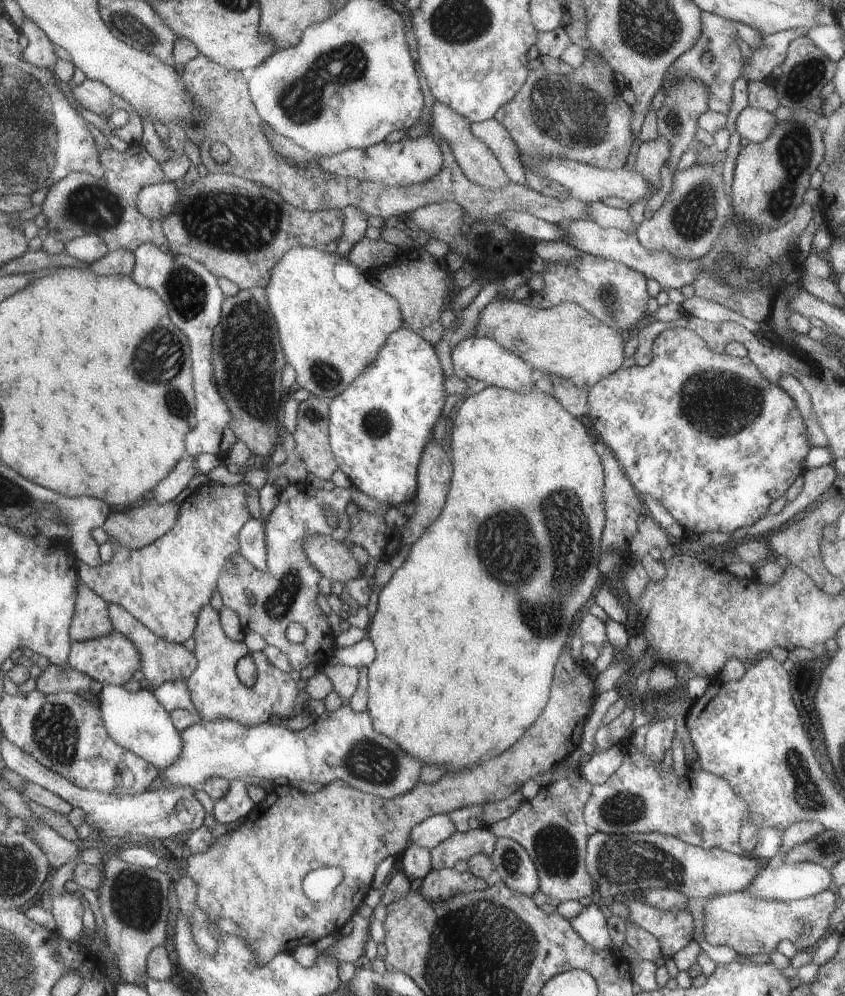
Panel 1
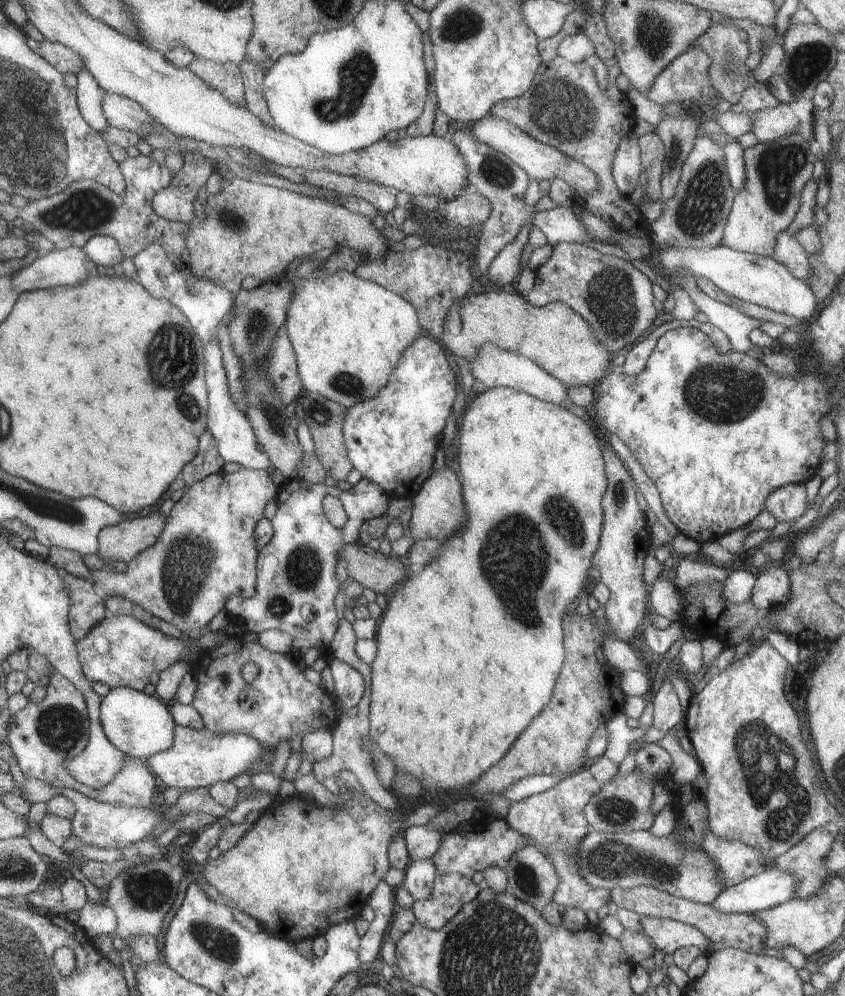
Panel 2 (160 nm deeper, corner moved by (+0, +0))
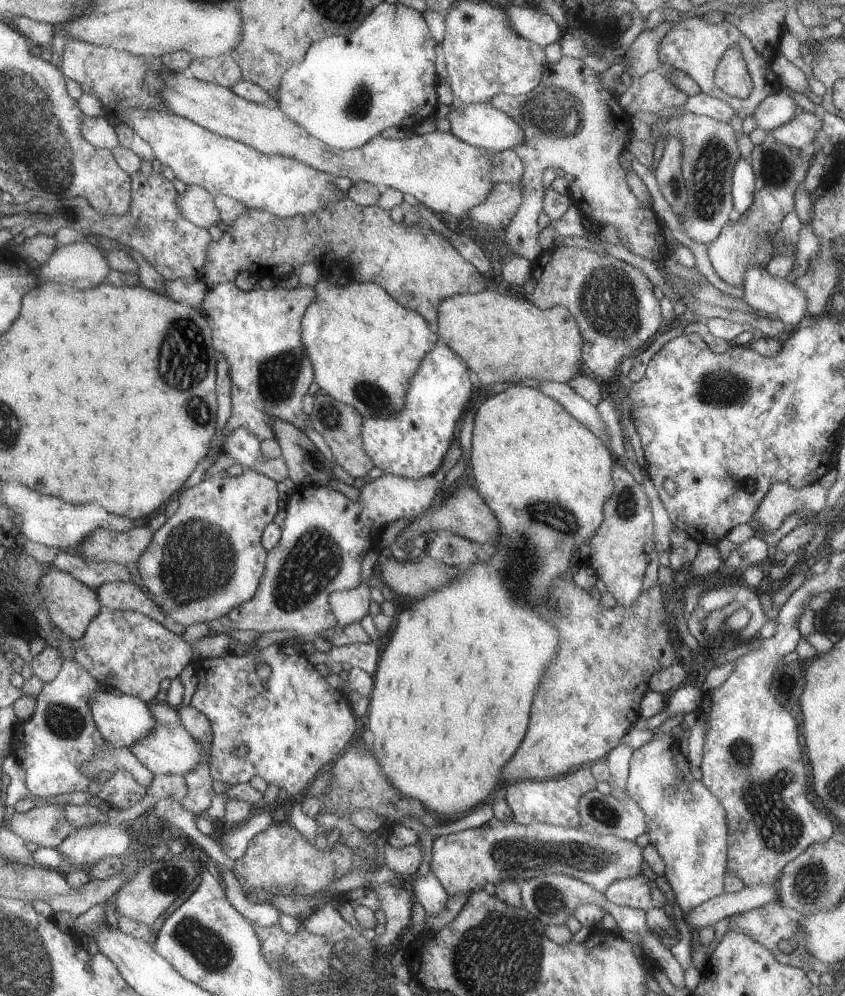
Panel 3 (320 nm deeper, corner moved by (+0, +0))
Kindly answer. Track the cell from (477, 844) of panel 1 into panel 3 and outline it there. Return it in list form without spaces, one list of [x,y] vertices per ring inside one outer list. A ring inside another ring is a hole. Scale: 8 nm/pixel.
[[[496,817],[480,827],[440,836],[433,840],[432,872],[450,897],[476,894],[486,884],[514,881],[518,886],[534,877],[566,875],[588,883],[601,893],[620,879],[638,877],[643,848],[635,841],[614,835],[594,835],[578,827],[561,827],[533,822],[521,825],[514,820],[502,822]]]

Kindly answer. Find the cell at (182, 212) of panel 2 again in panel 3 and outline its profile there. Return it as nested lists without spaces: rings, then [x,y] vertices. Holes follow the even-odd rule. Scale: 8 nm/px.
[[[187,185],[181,196],[181,213],[195,225],[204,227],[218,226],[221,212],[215,203],[214,196],[198,185]]]

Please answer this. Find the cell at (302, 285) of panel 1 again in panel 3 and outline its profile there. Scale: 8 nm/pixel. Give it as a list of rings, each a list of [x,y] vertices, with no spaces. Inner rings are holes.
[[[321,278],[316,282],[315,302],[303,319],[303,343],[315,368],[320,392],[358,409],[364,417],[389,417],[405,410],[407,389],[421,361],[433,350],[440,336],[421,314],[407,309],[376,283],[332,285]]]

